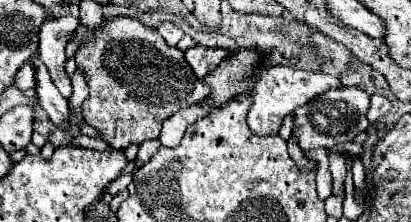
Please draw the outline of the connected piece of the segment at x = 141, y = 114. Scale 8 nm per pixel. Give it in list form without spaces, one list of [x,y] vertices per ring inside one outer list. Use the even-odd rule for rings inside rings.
[[[118,16],[118,18],[106,20],[104,26],[96,32],[100,34],[96,34],[94,38],[92,34],[84,38],[84,42],[76,50],[74,60],[90,88],[88,98],[82,104],[82,118],[86,124],[98,130],[100,140],[104,140],[110,148],[124,150],[132,142],[140,144],[144,140],[158,138],[160,126],[168,116],[172,116],[180,108],[188,108],[192,104],[202,102],[210,94],[208,86],[192,74],[192,68],[184,60],[184,52],[168,46],[166,40],[160,38],[156,30],[140,24],[140,20]]]

